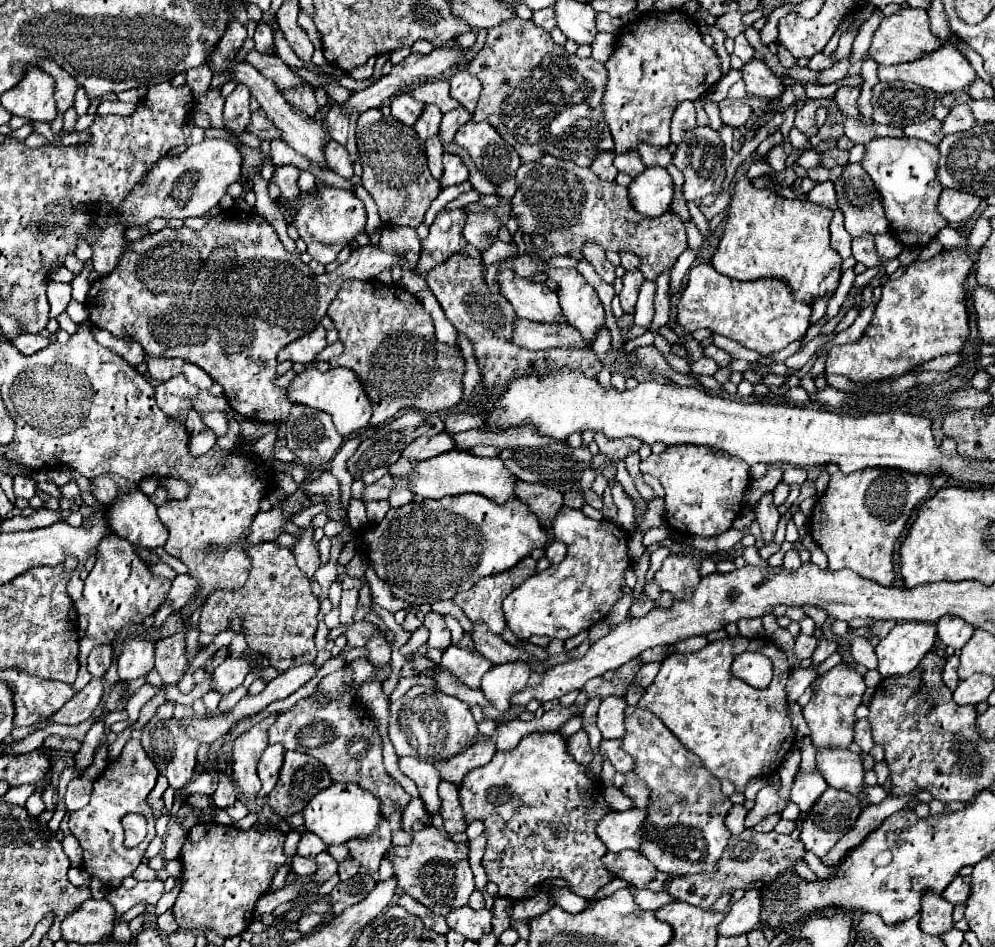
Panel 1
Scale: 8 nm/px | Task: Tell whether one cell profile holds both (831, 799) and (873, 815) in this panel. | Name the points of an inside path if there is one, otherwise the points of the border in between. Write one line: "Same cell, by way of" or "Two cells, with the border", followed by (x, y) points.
Two cells, with the border (822, 859), (838, 843), (838, 840), (842, 839), (842, 836), (845, 836), (854, 828), (856, 820), (858, 816), (861, 816), (863, 810)

